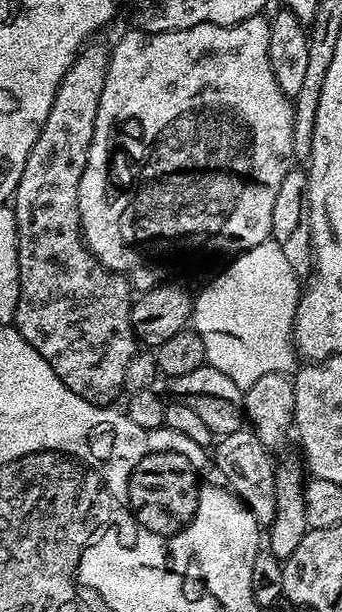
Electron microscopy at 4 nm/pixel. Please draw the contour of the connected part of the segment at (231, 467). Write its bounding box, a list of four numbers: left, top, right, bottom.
[213,428,277,528]

